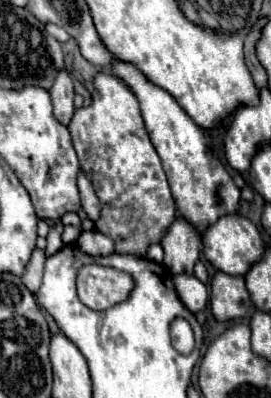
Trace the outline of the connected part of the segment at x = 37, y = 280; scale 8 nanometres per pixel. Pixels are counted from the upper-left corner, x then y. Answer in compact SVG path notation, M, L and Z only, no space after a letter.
M36 249L34 255L32 255L32 259L30 259L30 263L28 263L28 267L26 267L26 273L24 273L24 277L22 277L24 285L26 285L34 295L38 293L38 289L40 289L40 285L42 285L44 261L46 261L44 251L42 251L42 249Z

